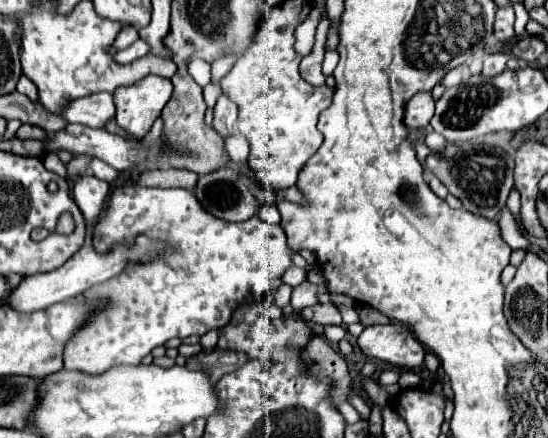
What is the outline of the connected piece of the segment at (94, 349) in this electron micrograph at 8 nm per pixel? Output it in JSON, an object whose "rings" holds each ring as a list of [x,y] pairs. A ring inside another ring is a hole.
{"rings":[[[118,187],[110,195],[108,213],[100,217],[94,227],[96,245],[110,245],[112,241],[132,241],[136,235],[150,235],[150,237],[168,237],[168,241],[176,241],[184,253],[172,253],[172,257],[164,257],[164,261],[152,261],[152,265],[144,265],[144,269],[128,269],[120,277],[108,281],[100,289],[90,289],[82,297],[112,297],[112,305],[92,321],[86,329],[80,329],[80,335],[72,337],[66,345],[64,369],[84,371],[88,375],[100,375],[110,367],[120,365],[140,365],[142,357],[150,355],[154,347],[164,345],[172,337],[190,337],[190,335],[204,335],[214,327],[224,327],[230,319],[234,309],[248,297],[264,297],[266,293],[274,293],[280,283],[282,275],[294,265],[292,255],[294,251],[286,245],[286,237],[280,225],[270,225],[254,215],[242,223],[226,223],[216,221],[216,217],[208,217],[200,203],[188,189],[156,189],[156,187]]]}

